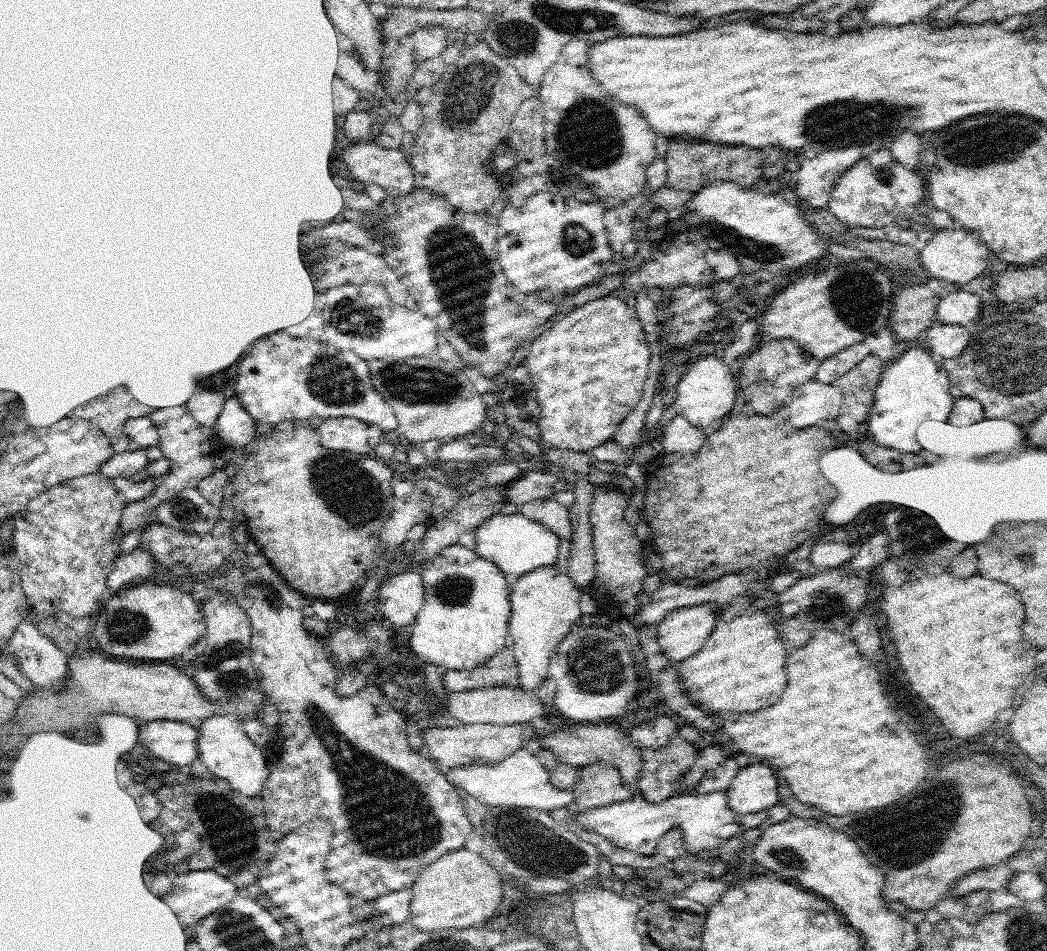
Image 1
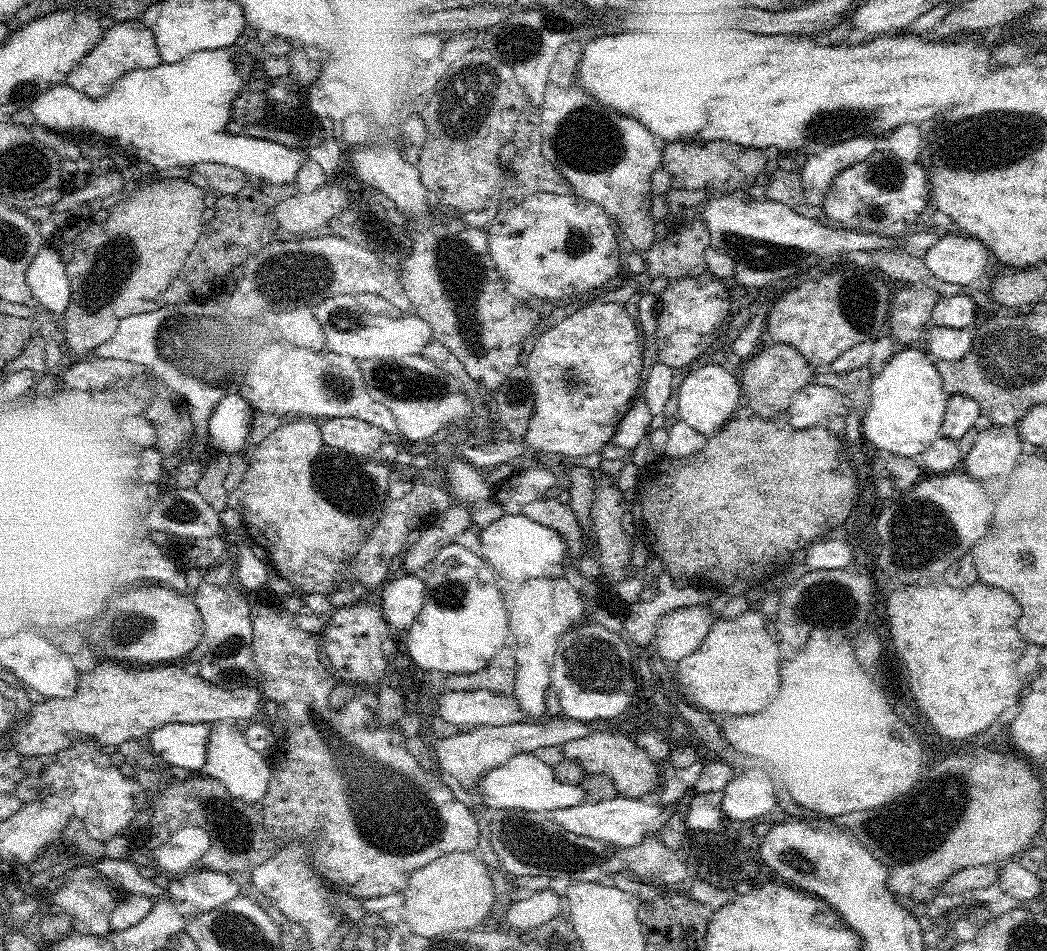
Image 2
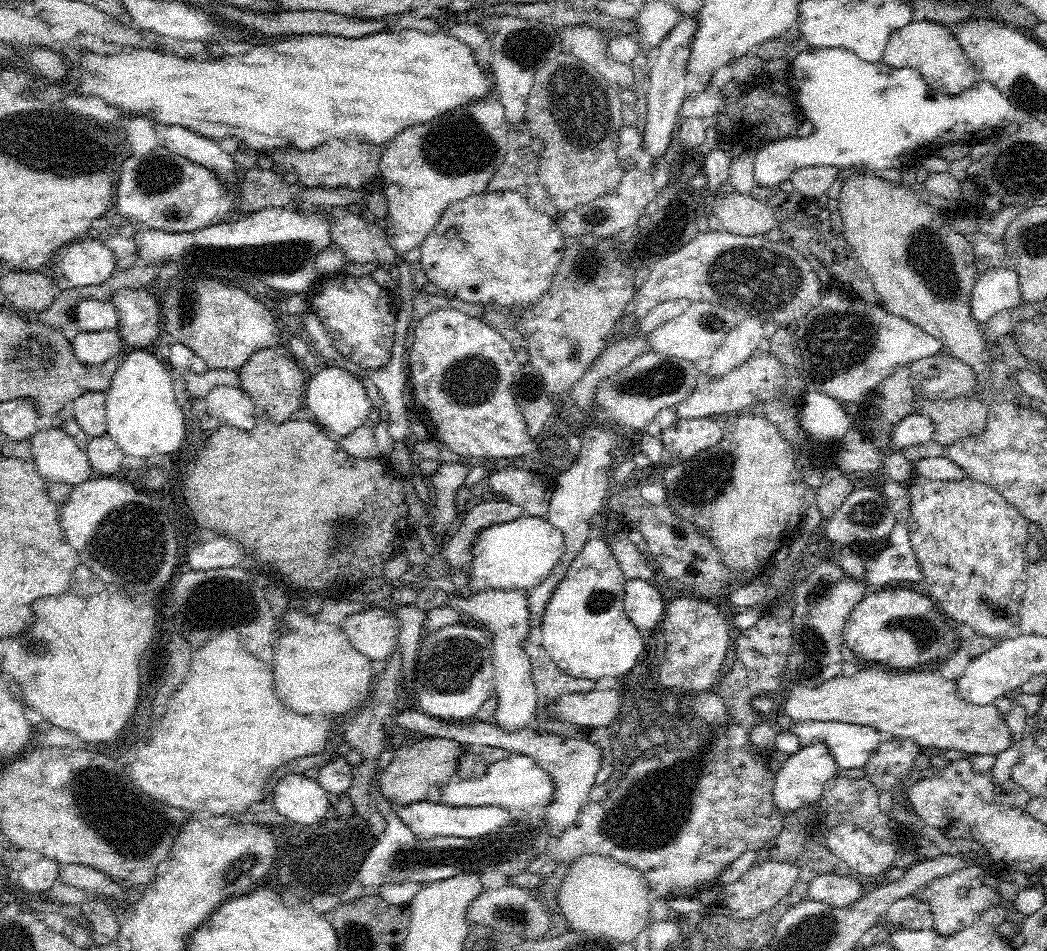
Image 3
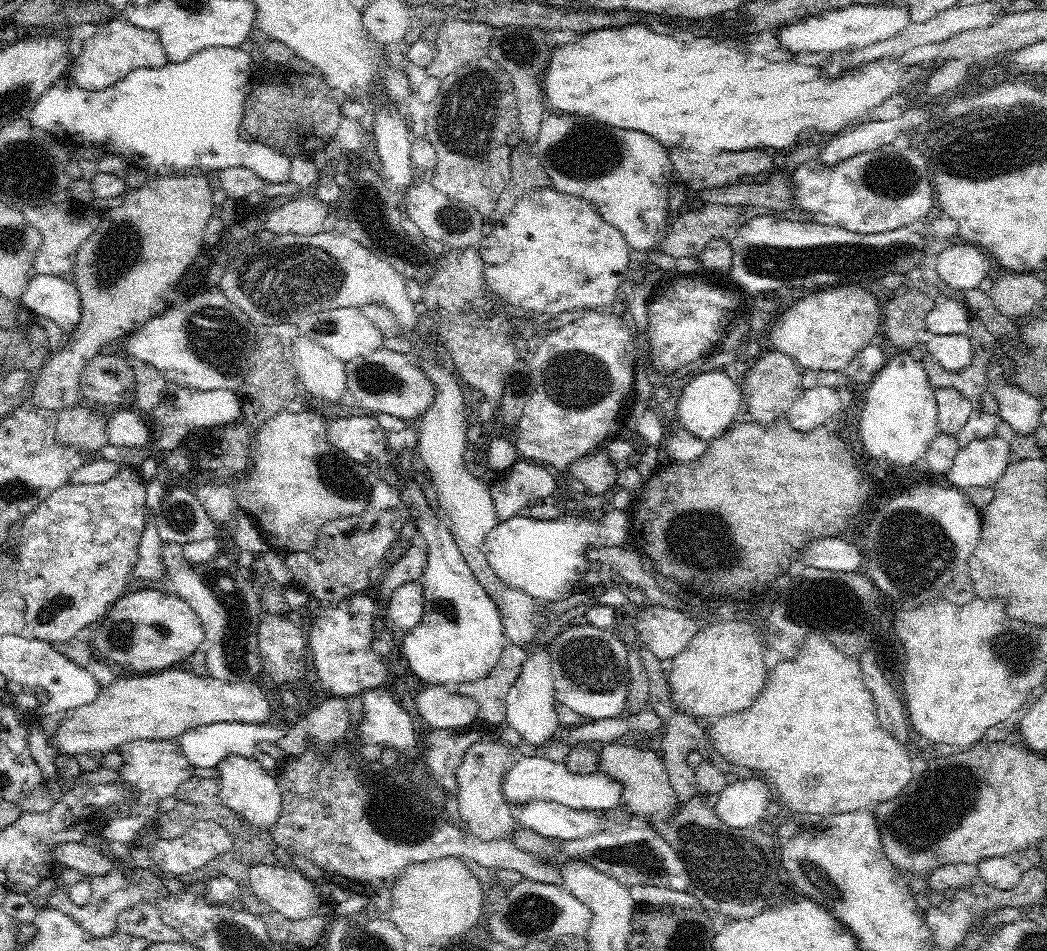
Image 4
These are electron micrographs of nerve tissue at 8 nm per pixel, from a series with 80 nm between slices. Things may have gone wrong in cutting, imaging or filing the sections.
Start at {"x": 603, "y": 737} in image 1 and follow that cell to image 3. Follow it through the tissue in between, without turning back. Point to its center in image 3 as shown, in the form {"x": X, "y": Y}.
{"x": 414, "y": 770}

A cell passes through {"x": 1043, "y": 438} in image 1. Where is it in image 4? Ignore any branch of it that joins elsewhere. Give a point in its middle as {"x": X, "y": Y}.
{"x": 1022, "y": 412}

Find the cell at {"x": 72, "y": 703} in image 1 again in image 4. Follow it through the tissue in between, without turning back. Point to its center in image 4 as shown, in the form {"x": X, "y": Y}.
{"x": 160, "y": 708}

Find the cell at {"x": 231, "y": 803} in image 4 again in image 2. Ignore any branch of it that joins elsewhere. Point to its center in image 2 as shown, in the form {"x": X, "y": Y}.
{"x": 244, "y": 774}

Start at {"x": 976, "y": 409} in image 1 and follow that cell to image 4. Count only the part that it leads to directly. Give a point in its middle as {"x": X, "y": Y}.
{"x": 953, "y": 409}

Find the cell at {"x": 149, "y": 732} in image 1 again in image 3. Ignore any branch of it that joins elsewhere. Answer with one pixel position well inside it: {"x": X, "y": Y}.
{"x": 851, "y": 746}

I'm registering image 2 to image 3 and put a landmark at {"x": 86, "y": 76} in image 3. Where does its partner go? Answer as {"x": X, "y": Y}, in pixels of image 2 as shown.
{"x": 960, "y": 76}

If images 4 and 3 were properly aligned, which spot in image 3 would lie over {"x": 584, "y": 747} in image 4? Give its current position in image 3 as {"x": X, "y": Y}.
{"x": 462, "y": 747}

